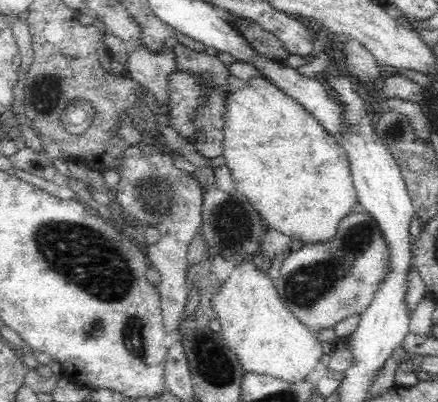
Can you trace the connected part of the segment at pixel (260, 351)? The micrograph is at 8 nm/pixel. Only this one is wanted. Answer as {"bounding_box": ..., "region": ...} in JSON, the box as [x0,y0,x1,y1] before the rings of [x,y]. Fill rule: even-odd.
{"bounding_box":[211,262,325,384],"region":[[[242,262],[234,268],[232,276],[220,285],[218,292],[211,298],[211,307],[217,314],[220,321],[221,330],[219,335],[242,365],[244,372],[256,373],[272,376],[288,384],[306,381],[310,372],[316,368],[325,357],[322,352],[322,344],[318,337],[307,330],[307,326],[302,324],[281,302],[281,296],[274,288],[274,280],[262,274],[252,262]]]}

